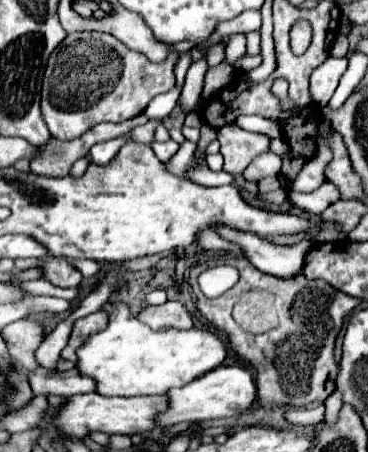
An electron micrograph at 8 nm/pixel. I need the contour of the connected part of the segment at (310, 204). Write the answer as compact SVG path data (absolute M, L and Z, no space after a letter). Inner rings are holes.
M327 180L321 188L317 188L317 190L313 190L313 192L295 192L295 190L291 190L291 188L285 188L285 194L287 194L287 198L289 198L295 206L299 206L299 208L311 212L311 214L321 214L321 212L323 212L325 208L329 208L333 202L341 200L339 188L337 188L333 182L329 182L329 180Z

